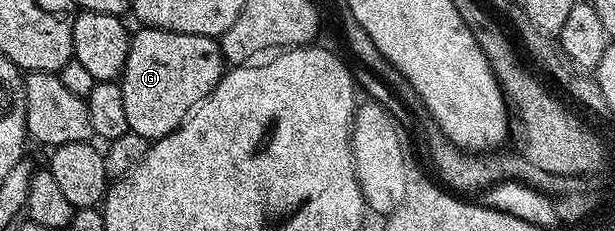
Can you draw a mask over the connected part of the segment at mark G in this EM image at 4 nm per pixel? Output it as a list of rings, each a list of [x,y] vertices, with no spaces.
[[[141,28],[138,31],[138,34],[136,31],[130,37],[127,64],[119,81],[130,131],[144,138],[156,140],[177,129],[187,115],[216,88],[217,82],[227,69],[227,63],[221,55],[221,43],[218,39],[198,34],[180,34],[174,30]]]

